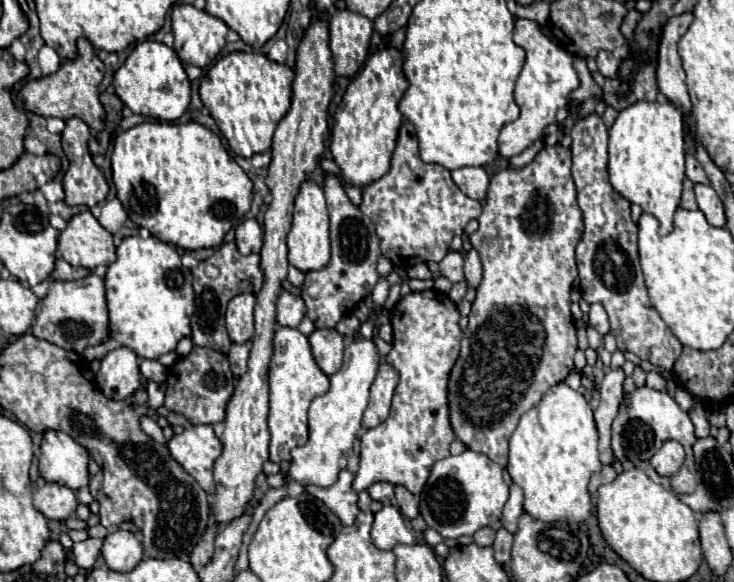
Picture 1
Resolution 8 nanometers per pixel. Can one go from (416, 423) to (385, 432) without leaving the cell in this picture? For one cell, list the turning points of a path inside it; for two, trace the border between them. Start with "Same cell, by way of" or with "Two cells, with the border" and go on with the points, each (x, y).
Same cell, by way of (412, 440)

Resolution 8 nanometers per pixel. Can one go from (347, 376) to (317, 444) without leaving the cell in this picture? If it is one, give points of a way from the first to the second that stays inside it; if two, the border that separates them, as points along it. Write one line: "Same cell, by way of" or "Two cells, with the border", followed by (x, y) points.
Same cell, by way of (354, 381), (343, 415), (322, 430)

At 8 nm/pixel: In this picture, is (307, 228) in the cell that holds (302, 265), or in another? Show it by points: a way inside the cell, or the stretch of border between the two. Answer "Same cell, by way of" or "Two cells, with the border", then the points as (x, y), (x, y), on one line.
Same cell, by way of (305, 265), (314, 244)

